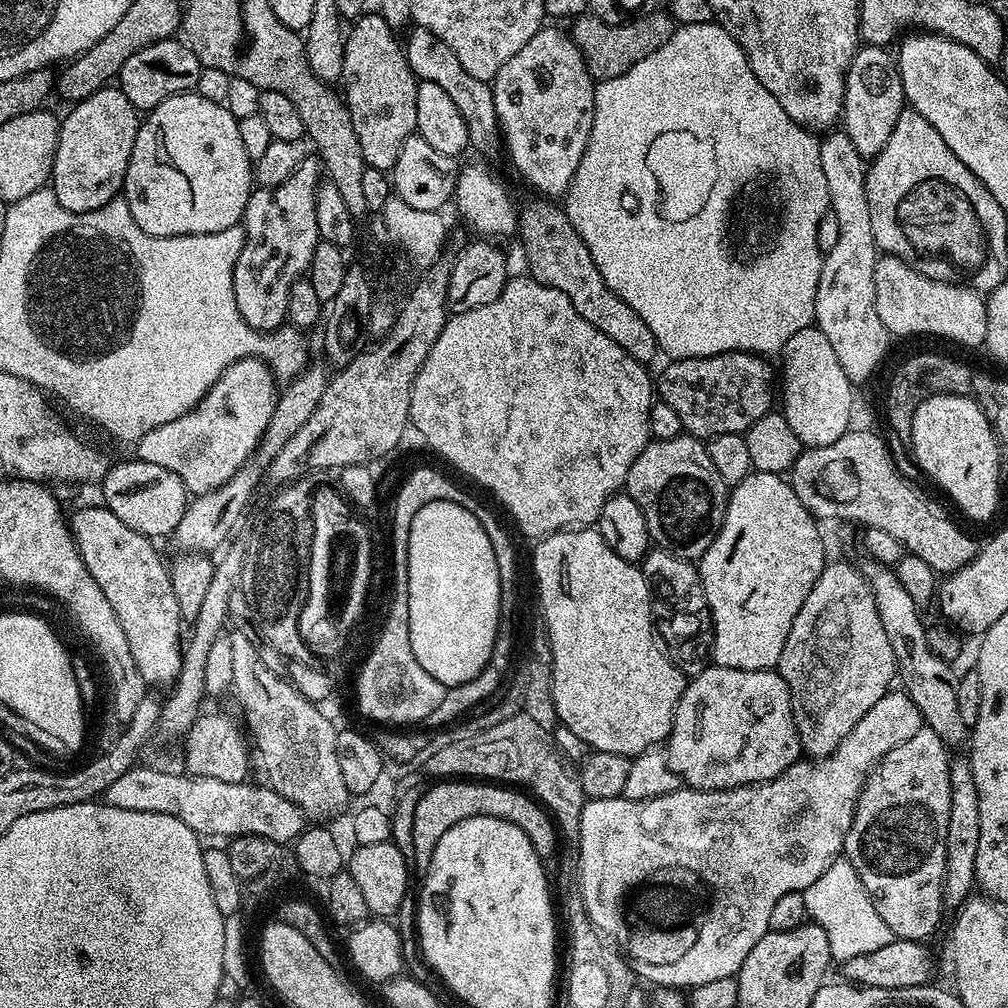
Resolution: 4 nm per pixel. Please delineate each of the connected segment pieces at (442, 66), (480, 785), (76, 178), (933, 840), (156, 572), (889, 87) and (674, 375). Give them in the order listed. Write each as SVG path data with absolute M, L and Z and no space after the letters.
M419 26L413 27L408 34L406 55L410 70L415 74L417 81L434 82L434 86L442 86L442 90L446 90L447 96L454 101L454 106L458 106L462 119L466 122L471 151L481 152L484 156L501 155L502 137L498 110L494 110L491 83L482 78L474 78L474 74L467 72L462 67L462 62L458 62L454 50L450 50L450 46L446 46L446 42L438 38L438 34Z
M444 778L433 788L425 787L420 793L418 810L414 810L414 858L411 863L423 870L430 866L430 858L434 854L434 846L438 846L438 838L450 830L458 822L475 816L493 816L512 822L530 838L534 850L542 858L549 858L556 852L556 831L549 811L537 802L527 791L516 786L505 786L500 782L481 782L476 778Z
M118 86L100 88L69 108L68 117L60 120L50 187L66 210L93 212L121 195L142 116Z
M921 726L918 734L914 734L914 738L906 738L906 742L894 746L894 750L887 752L880 760L880 763L868 773L868 781L860 792L860 797L854 810L854 818L850 822L850 830L846 834L846 842L844 843L844 851L842 853L843 859L848 860L850 866L854 866L854 870L858 870L860 885L868 891L879 917L882 918L882 922L886 922L886 925L892 931L893 937L897 940L927 941L929 939L927 936L935 932L936 926L940 922L940 915L945 915L946 912L942 890L944 871L946 870L947 826L950 823L951 806L951 766L948 752L949 749L942 742L942 738L938 738L938 734L934 734L934 730L930 730L927 726Z
M106 506L100 508L80 508L71 513L70 527L76 540L78 550L82 554L82 562L86 562L86 570L90 570L90 578L98 582L102 594L114 606L114 614L118 614L118 622L122 630L126 630L126 642L130 646L130 655L134 658L134 666L144 679L145 685L167 689L177 682L181 668L182 636L180 640L180 611L174 598L174 586L168 573L169 565L160 561L156 548L149 537L138 530L130 530L118 514L114 514Z
M861 46L857 48L854 58L850 62L848 72L844 75L844 111L842 113L842 131L854 144L854 150L865 158L878 155L882 146L890 142L890 134L898 122L901 112L905 111L906 101L904 98L904 87L900 81L900 70L893 53L888 48L873 48Z
M727 352L717 356L706 358L686 358L685 360L673 360L665 363L660 377L654 380L654 392L659 399L666 402L676 413L682 422L684 432L689 436L707 438L718 434L744 434L758 418L773 411L772 404L772 368L769 361L755 352Z

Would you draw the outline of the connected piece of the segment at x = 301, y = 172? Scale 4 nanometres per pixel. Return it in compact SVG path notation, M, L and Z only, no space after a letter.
M308 154L286 182L273 188L257 187L246 202L244 245L234 266L234 302L238 302L238 314L259 332L275 332L288 320L290 288L307 273L314 250L320 245L314 198L321 183L322 164Z

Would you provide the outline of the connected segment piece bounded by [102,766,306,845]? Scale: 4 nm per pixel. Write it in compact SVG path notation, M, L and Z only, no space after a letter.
M137 766L126 770L122 778L110 782L103 792L103 803L118 806L122 810L146 810L150 814L170 814L201 838L242 835L258 835L278 844L287 845L306 827L306 817L294 802L282 798L263 783L218 782L218 778L202 778L176 772L163 772L160 768Z

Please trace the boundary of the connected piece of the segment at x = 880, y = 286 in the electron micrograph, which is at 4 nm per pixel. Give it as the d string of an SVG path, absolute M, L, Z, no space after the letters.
M887 254L881 255L876 261L876 269L874 270L874 298L876 299L876 309L878 310L878 318L882 318L882 322L886 326L886 330L893 337L896 336L941 336L944 340L953 340L956 344L965 344L968 348L980 348L986 338L986 300L976 288L966 286L963 288L960 282L949 282L946 280L931 280L922 275L918 270L914 270L906 262L902 262L896 256Z

